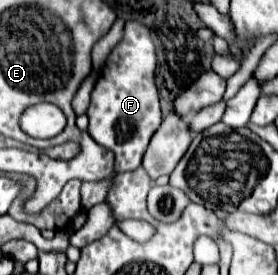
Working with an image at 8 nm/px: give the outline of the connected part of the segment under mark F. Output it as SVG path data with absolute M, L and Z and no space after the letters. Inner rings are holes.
M128 20L124 36L110 52L102 66L102 74L92 90L92 102L88 108L88 134L116 156L116 170L134 170L142 164L142 156L148 148L152 132L162 122L158 88L156 88L156 52L150 38L150 28L142 22Z

